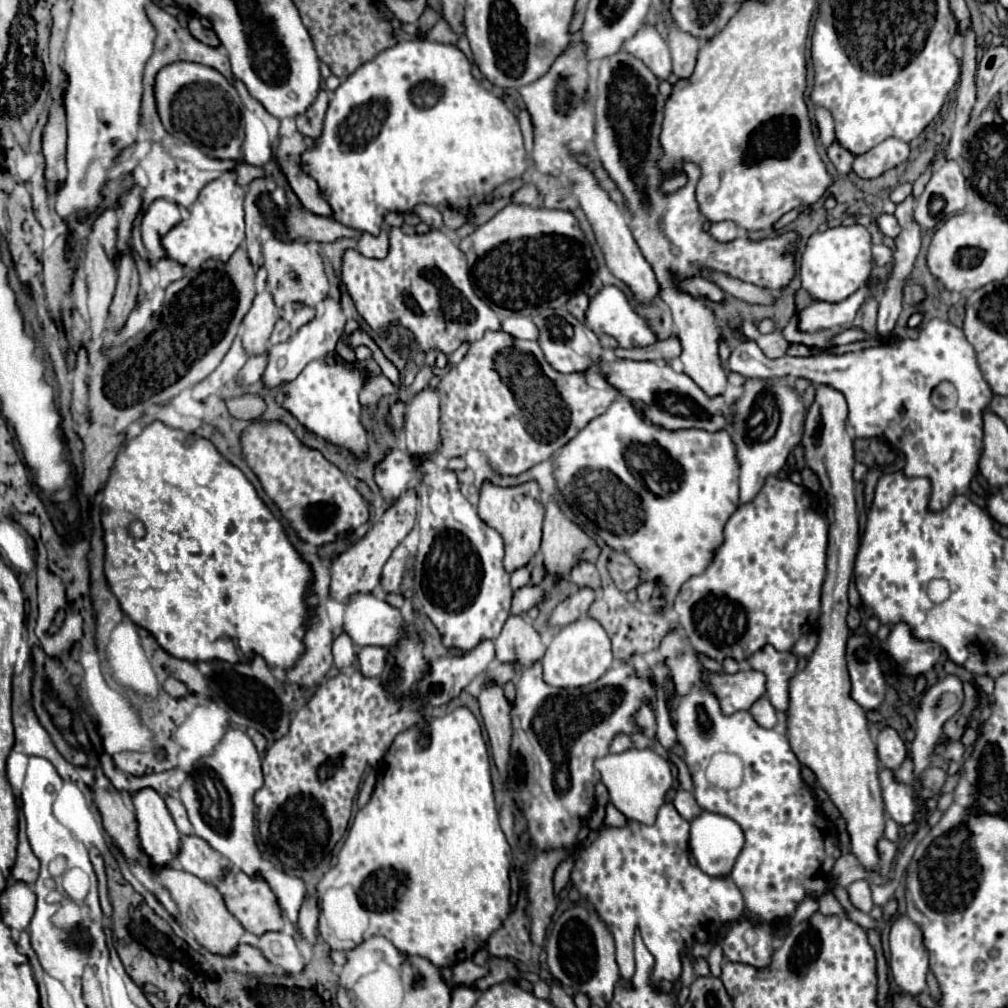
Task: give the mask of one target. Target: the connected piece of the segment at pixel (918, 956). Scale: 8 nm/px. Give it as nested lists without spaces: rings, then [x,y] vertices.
[[[897,915],[889,935],[891,971],[901,991],[917,997],[927,989],[925,977],[929,971],[929,953],[923,943],[919,925],[909,915]]]

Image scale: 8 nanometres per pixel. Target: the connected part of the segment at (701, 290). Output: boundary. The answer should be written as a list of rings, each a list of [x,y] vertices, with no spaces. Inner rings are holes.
[[[693,277],[693,279],[687,279],[683,283],[679,283],[679,287],[687,293],[691,293],[693,297],[701,297],[701,299],[709,299],[713,303],[721,303],[727,299],[727,293],[715,285],[713,281],[705,279],[705,277]]]

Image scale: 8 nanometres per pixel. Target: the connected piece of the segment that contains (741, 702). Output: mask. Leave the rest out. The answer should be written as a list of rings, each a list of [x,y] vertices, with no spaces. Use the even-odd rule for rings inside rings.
[[[755,669],[737,675],[707,673],[707,683],[719,697],[721,711],[725,715],[731,715],[735,711],[747,711],[757,699],[765,695],[765,675]]]

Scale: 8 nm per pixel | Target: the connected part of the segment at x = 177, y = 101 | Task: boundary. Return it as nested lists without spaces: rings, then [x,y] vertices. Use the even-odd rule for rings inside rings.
[[[173,63],[165,67],[155,79],[155,97],[159,117],[165,127],[183,131],[193,141],[201,143],[211,155],[222,160],[240,161],[241,144],[244,139],[241,125],[241,99],[227,79],[223,79],[211,67],[199,63]],[[239,141],[239,143],[233,143]]]

